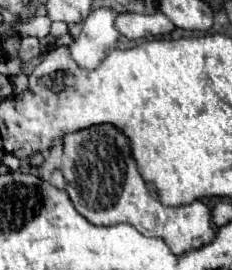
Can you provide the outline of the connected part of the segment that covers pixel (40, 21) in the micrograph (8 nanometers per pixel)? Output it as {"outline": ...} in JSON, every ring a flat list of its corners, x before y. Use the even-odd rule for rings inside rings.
{"outline":[[35,16,29,22,17,22,17,32,21,36,37,36,39,40,43,40,49,34,51,28,51,20,47,16]]}

